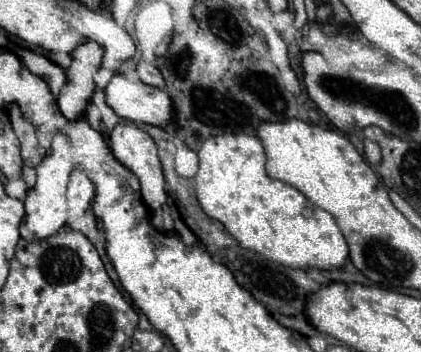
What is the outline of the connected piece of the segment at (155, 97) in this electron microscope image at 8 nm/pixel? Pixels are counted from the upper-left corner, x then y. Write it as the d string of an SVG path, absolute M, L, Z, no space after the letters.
M119 72L113 74L105 86L105 102L119 118L135 124L163 126L173 122L173 108L167 90L133 82Z

